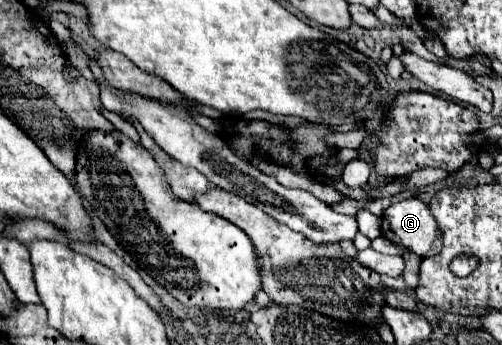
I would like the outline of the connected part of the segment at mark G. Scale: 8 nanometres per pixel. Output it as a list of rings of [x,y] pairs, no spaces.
[[[407,198],[391,204],[381,216],[381,234],[423,258],[435,256],[441,250],[437,238],[437,222],[429,212],[429,206],[419,198]]]

